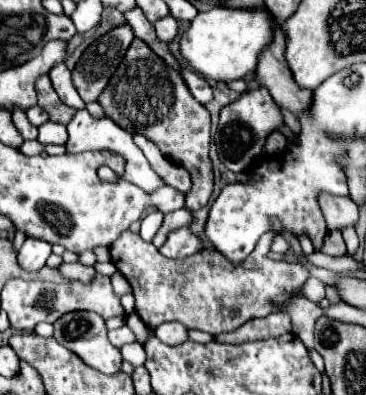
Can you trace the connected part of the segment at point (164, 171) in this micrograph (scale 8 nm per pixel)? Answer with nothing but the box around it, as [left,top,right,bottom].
[133,135,191,193]

